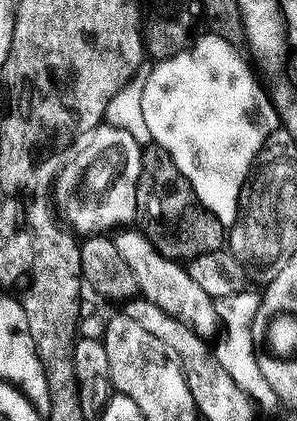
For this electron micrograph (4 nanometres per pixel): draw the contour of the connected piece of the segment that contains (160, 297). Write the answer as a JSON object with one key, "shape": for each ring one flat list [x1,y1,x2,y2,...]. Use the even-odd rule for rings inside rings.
{"shape":[[121,229,115,235,115,242,123,261,127,261,127,265,131,265,131,273,135,273,138,292,155,305,159,305,163,313,188,323,199,338,212,340,212,335,217,329,219,331,217,304,214,299,203,293,201,286,189,276,188,270,178,260,170,259,168,263,161,263,161,258,157,259,159,252,153,255,153,251,149,251,149,246,153,242,148,239,147,242,141,243,141,239,137,239,140,233,141,231,137,229]]}

